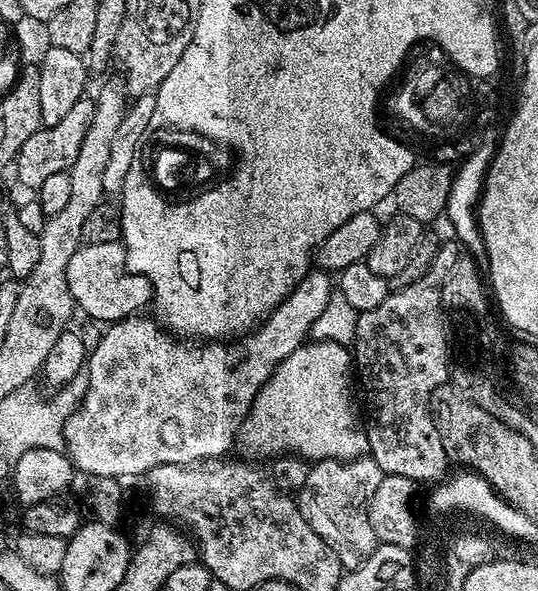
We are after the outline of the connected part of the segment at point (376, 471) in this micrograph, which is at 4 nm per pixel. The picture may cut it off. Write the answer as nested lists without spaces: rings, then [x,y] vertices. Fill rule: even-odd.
[[[369,455],[354,457],[352,461],[316,461],[305,478],[305,487],[297,491],[301,515],[305,515],[313,531],[337,551],[337,559],[341,559],[344,570],[350,571],[365,563],[377,548],[367,504],[384,475]]]

